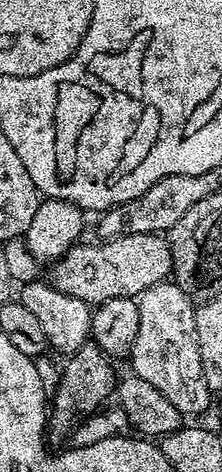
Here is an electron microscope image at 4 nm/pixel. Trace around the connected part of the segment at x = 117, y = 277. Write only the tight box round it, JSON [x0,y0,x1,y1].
[46,233,172,307]

